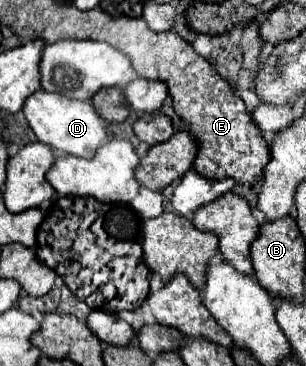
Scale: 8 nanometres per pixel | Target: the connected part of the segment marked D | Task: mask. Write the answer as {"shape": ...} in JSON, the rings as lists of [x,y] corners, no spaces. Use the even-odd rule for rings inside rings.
{"shape":[[[37,90],[31,94],[25,104],[23,104],[23,114],[33,128],[35,136],[49,144],[51,148],[63,152],[63,154],[73,154],[81,158],[91,158],[95,150],[105,142],[107,138],[107,122],[95,112],[91,102],[81,102],[81,100],[71,100],[61,94],[51,94]]]}

